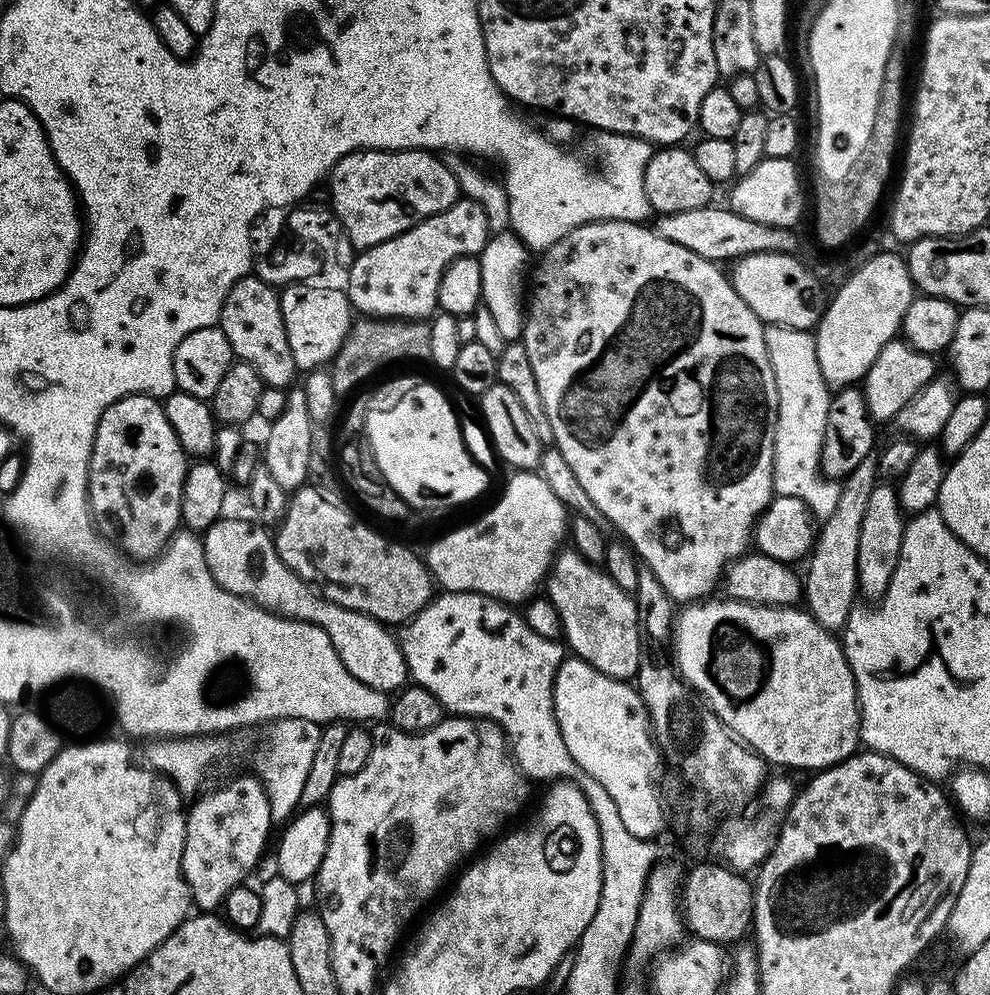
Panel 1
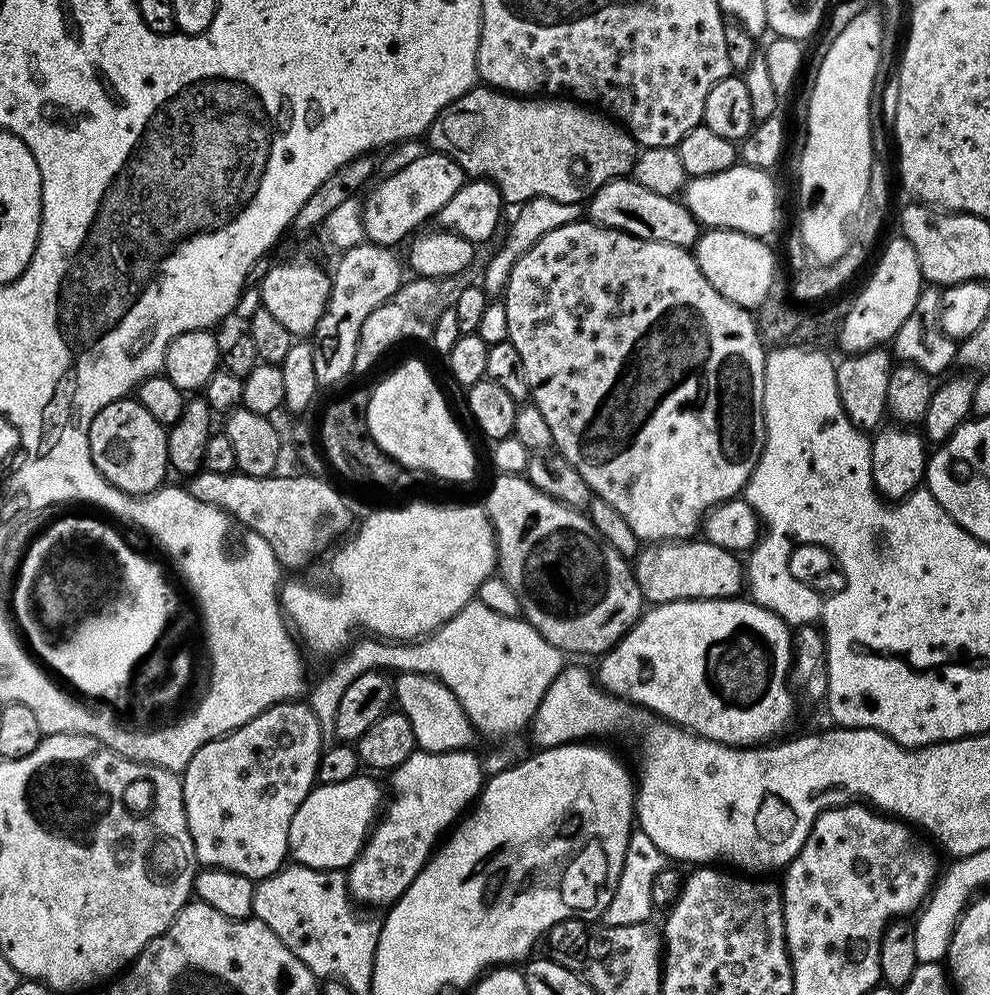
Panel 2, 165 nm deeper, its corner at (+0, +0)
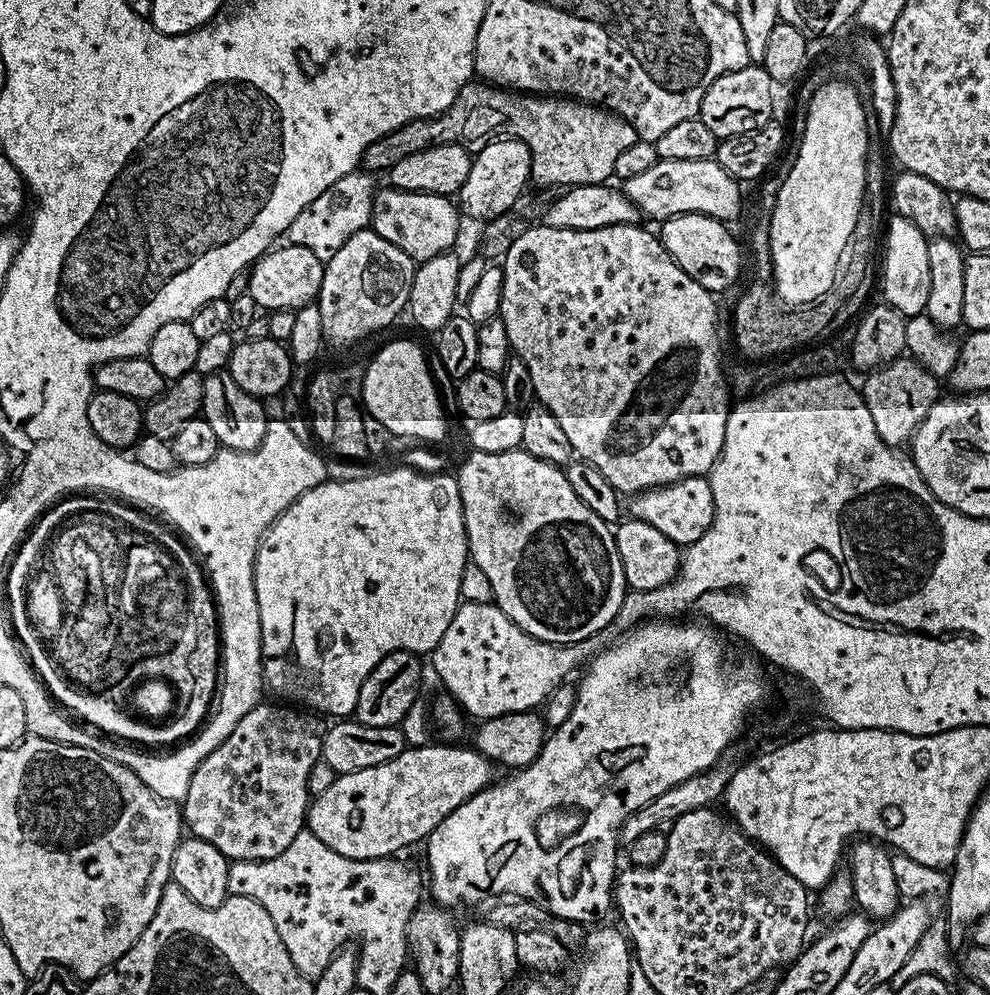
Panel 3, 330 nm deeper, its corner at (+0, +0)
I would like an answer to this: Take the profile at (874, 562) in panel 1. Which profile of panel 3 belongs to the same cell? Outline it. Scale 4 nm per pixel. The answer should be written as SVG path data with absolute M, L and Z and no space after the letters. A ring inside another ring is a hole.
M911 358L892 360L881 368L874 368L863 380L862 395L866 410L870 410L870 418L874 418L878 438L882 438L886 446L897 450L911 445L912 435L916 433L918 426L922 426L926 414L930 414L936 401L941 399L941 381Z

